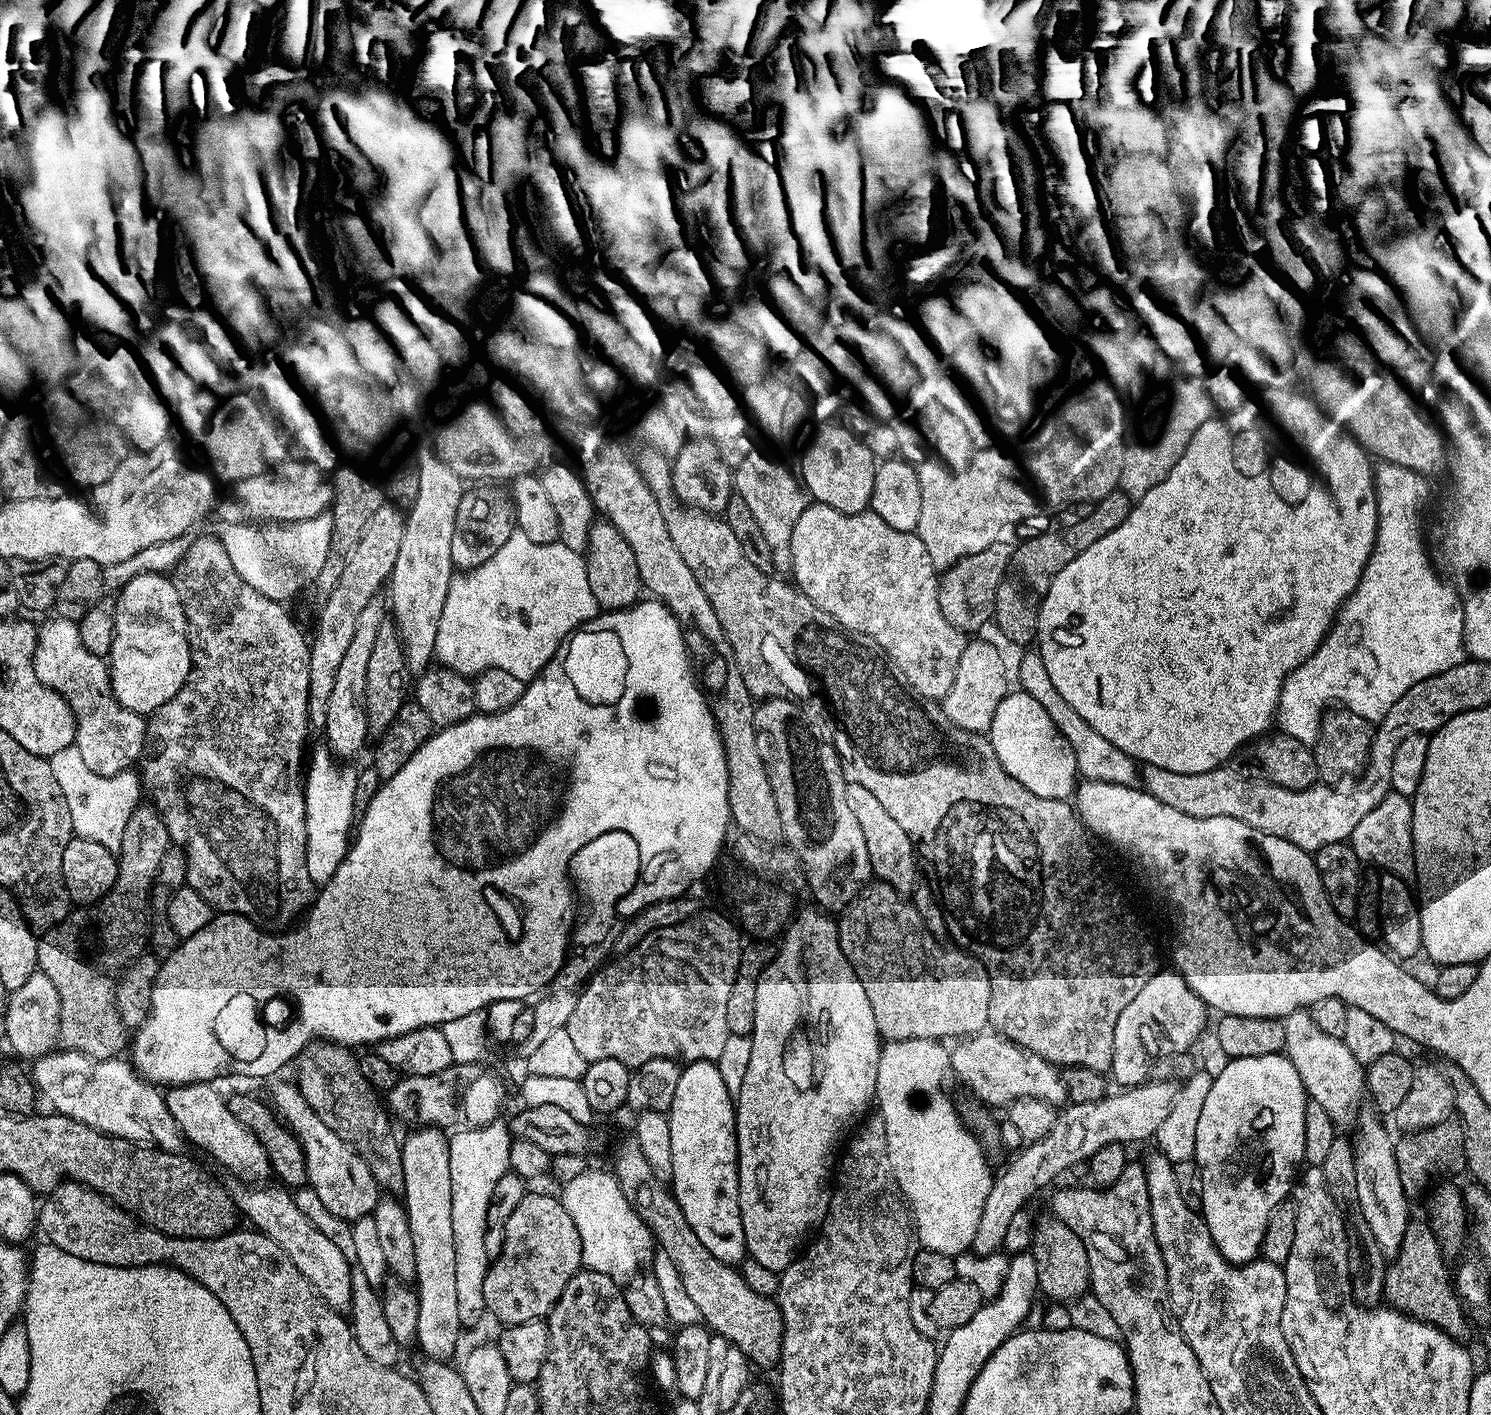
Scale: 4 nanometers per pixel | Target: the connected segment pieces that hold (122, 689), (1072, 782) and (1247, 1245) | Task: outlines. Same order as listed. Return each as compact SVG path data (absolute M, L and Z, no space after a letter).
M158 572L130 578L119 589L115 602L114 642L110 653L112 693L126 710L151 714L182 690L192 669L188 619L175 584Z
M1023 690L1009 691L1002 702L998 702L998 710L994 710L986 735L1006 774L1022 782L1022 786L1032 794L1038 794L1038 798L1068 800L1075 793L1078 773L1074 750L1067 735L1060 731L1050 714L1046 714L1046 709L1035 698L1030 698L1030 694Z
M1266 1054L1262 1058L1229 1059L1227 1063L1217 1076L1211 1077L1210 1094L1206 1094L1202 1115L1198 1118L1194 1161L1202 1174L1202 1215L1222 1258L1231 1264L1249 1264L1261 1255L1260 1247L1270 1214L1289 1199L1298 1169L1305 1163L1306 1106L1309 1099L1302 1078L1287 1055Z

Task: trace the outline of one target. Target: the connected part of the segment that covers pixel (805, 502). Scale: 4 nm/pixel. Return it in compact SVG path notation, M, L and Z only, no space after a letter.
M753 450L742 458L742 462L734 468L734 492L740 496L758 522L763 537L773 554L775 571L780 574L787 573L792 566L790 554L790 534L794 534L794 526L810 503L808 489L804 481L800 479L800 473L795 467L792 468L780 456L772 452L760 452Z

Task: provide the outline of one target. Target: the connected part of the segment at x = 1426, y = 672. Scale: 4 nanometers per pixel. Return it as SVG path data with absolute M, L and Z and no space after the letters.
M1380 462L1375 465L1374 471L1378 502L1374 550L1362 570L1358 586L1340 607L1331 630L1318 650L1285 678L1280 705L1276 708L1275 723L1279 731L1309 746L1315 745L1318 738L1320 717L1333 706L1343 706L1370 722L1379 722L1386 710L1390 710L1390 706L1394 706L1394 702L1398 702L1398 698L1410 690L1410 686L1434 674L1442 674L1466 659L1464 603L1460 600L1460 593L1438 571L1434 560L1432 565L1428 548L1424 545L1424 536L1420 533L1420 511L1428 500L1429 481L1420 472L1397 464Z

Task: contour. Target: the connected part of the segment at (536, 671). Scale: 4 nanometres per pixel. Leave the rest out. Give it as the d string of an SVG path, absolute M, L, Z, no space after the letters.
M519 530L513 531L511 538L482 566L471 570L461 571L453 575L450 582L450 590L446 594L446 606L442 606L442 618L438 622L438 642L436 643L436 660L445 668L452 668L458 674L469 678L475 678L480 673L497 668L498 670L508 670L510 674L521 678L535 678L540 675L541 670L552 660L552 653L558 650L560 643L566 637L572 635L580 625L592 620L598 614L598 605L594 598L594 593L590 591L590 578L586 578L586 566L584 556L581 553L570 550L565 544L559 542L554 544L539 544L530 542L526 534Z

